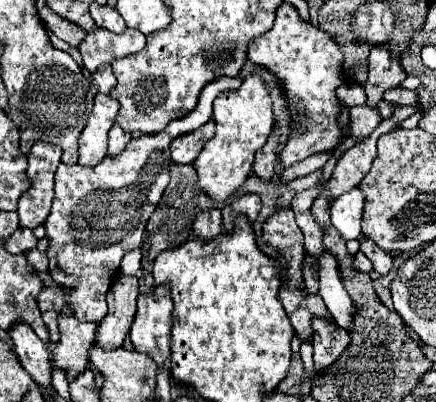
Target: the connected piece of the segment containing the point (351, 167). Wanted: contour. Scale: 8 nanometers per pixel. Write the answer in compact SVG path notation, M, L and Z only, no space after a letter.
M396 106L392 118L382 120L368 138L356 142L352 148L348 148L344 152L344 156L338 160L338 164L334 168L332 178L326 184L330 204L336 200L336 196L340 196L340 192L352 190L354 186L358 186L362 182L362 176L368 174L368 170L372 168L372 160L376 158L376 140L382 134L394 130L396 124L410 118L414 112L416 112L414 106L402 106L402 108Z

